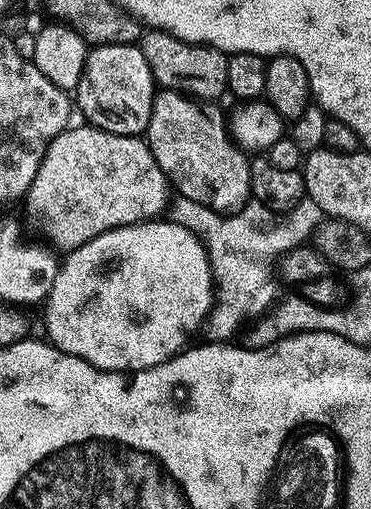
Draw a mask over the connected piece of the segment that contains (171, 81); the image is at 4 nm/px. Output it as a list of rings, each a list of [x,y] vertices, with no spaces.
[[[156,29],[146,30],[139,40],[139,46],[143,53],[143,61],[147,61],[147,69],[151,69],[153,82],[158,88],[167,91],[179,91],[183,95],[202,101],[220,100],[220,95],[224,96],[228,92],[227,61],[229,60],[229,55],[226,52],[214,47],[206,47],[203,43],[184,43],[184,41],[177,39],[171,33]]]

